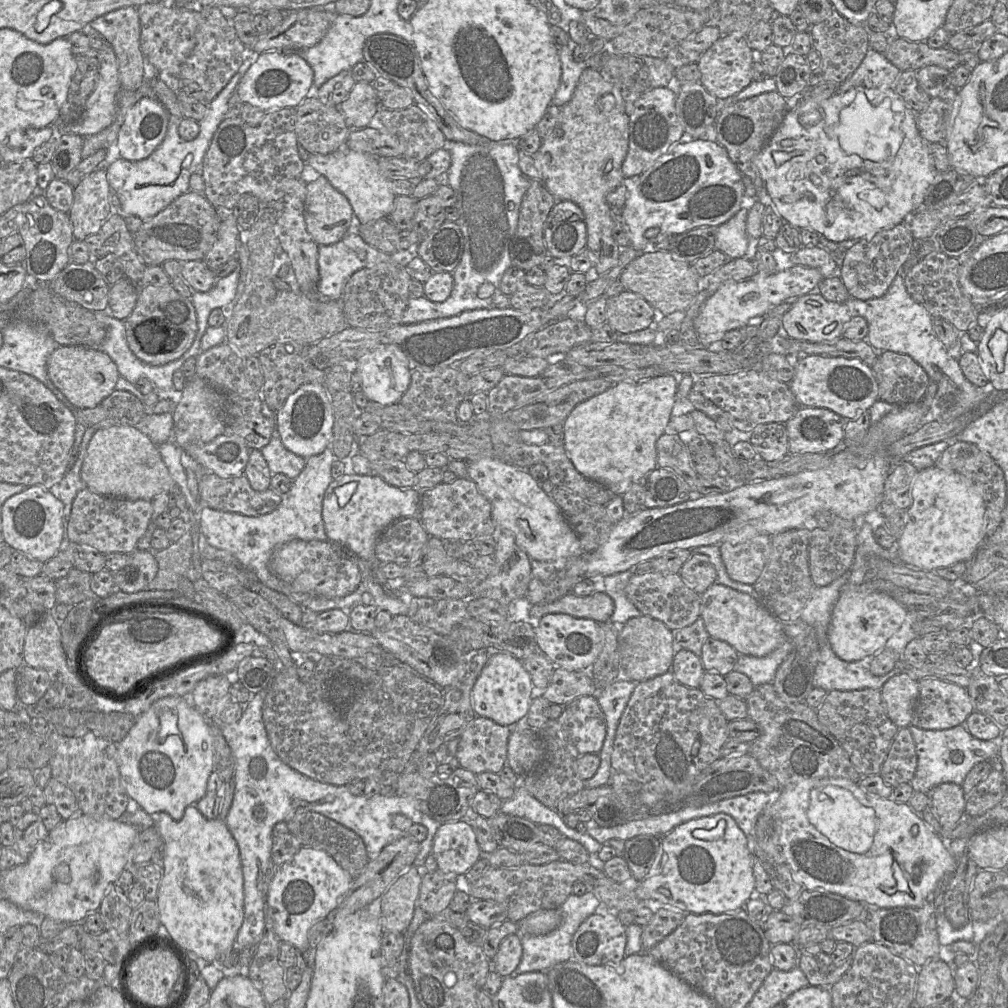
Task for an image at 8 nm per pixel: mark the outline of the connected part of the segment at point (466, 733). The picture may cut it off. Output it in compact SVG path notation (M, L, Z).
M477 715L459 737L459 765L475 774L499 774L507 764L510 733L508 726Z

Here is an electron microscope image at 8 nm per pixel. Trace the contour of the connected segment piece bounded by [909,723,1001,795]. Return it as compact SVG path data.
M965 723L949 729L926 730L911 725L909 727L915 741L918 764L915 775L910 781L914 791L930 793L942 783L962 785L969 771L979 762L992 760L999 762L1001 735L992 740L975 738L967 730Z

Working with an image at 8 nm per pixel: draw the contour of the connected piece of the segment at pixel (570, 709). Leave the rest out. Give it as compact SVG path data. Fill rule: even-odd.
M580 696L566 704L555 722L557 736L574 758L587 753L600 753L606 737L606 718L595 696Z

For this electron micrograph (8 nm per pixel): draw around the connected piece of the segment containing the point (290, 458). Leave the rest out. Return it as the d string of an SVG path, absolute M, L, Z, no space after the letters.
M276 424L270 441L260 449L260 452L272 474L284 474L291 480L301 473L306 463L305 458L290 452L283 446Z

